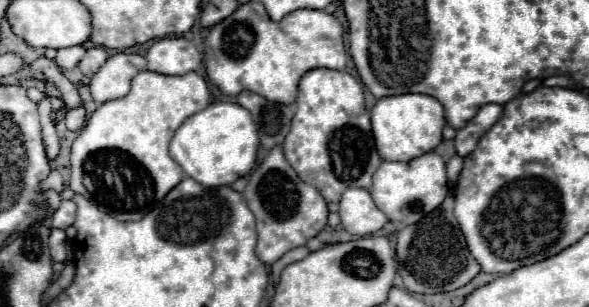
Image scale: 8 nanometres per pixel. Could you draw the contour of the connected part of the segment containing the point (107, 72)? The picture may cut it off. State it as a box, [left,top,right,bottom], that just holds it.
[90,53,146,105]

